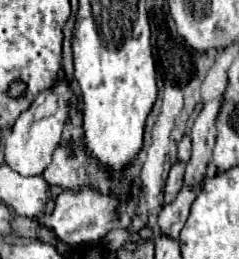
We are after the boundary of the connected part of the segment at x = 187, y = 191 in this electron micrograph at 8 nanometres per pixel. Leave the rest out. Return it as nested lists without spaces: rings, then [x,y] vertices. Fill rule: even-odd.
[[[200,186],[198,188],[182,188],[180,194],[176,196],[176,200],[172,204],[166,204],[160,214],[158,214],[158,226],[160,226],[160,234],[170,236],[170,238],[178,238],[182,226],[186,224],[186,218],[190,214],[190,206],[194,202],[194,198],[198,196]]]

